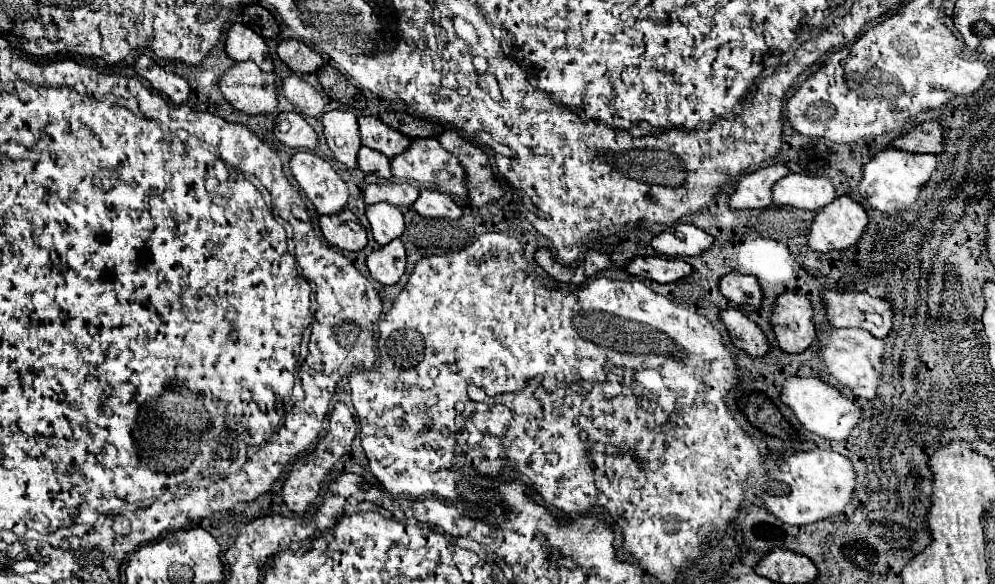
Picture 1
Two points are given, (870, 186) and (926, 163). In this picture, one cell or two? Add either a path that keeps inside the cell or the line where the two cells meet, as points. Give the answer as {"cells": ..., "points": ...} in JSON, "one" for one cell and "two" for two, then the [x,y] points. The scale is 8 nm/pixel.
{"cells":"one","points":[[899,177]]}

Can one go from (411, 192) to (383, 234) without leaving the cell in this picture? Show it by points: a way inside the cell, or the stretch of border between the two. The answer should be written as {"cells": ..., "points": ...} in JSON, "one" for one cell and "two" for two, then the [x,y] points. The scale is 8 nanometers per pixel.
{"cells":"two","points":[[367,207],[376,205],[378,204],[378,202],[388,202],[388,204],[392,204],[392,206],[401,207]]}

